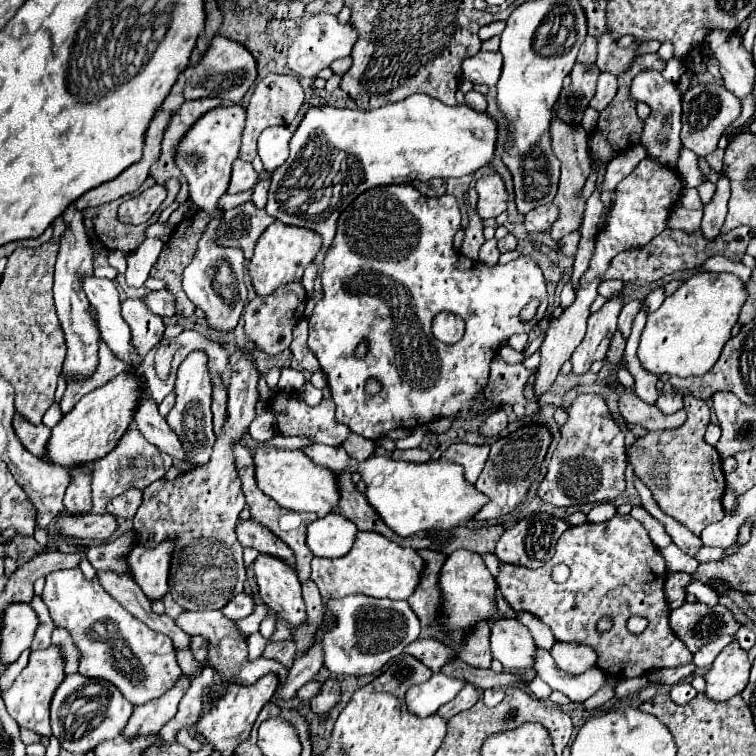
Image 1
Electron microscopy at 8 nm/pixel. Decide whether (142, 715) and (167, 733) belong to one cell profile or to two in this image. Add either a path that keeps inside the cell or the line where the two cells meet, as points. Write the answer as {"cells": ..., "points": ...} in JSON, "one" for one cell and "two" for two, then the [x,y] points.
{"cells":"two","points":[[159,733],[159,730],[177,714],[179,702],[181,702],[187,690],[191,687],[192,679]]}

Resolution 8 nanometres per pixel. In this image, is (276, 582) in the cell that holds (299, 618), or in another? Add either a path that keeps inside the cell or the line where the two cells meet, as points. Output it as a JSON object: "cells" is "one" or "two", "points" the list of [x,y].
{"cells":"one","points":[[295,616]]}

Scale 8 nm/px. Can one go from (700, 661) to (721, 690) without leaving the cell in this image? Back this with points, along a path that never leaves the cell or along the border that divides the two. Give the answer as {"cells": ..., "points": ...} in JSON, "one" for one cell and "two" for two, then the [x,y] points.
{"cells":"two","points":[[703,671],[707,671],[712,666],[712,663],[715,661],[715,658],[717,658],[717,656],[734,640],[734,638]]}

